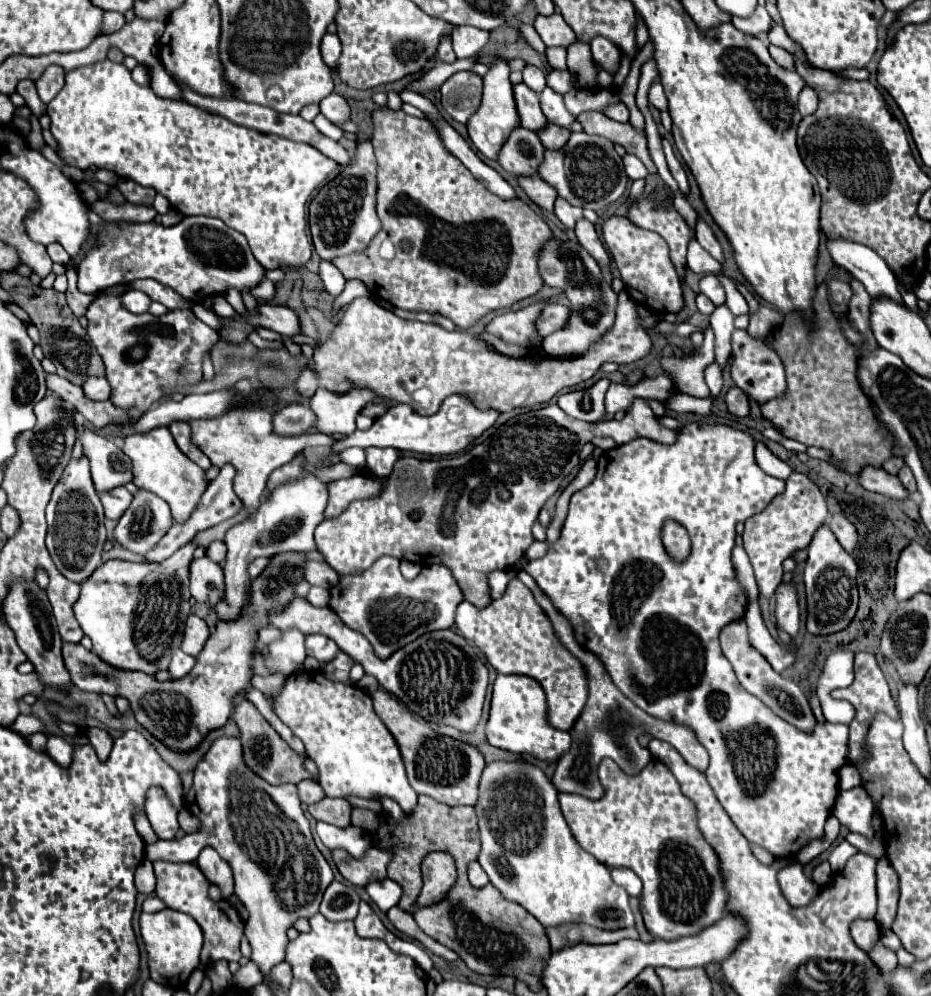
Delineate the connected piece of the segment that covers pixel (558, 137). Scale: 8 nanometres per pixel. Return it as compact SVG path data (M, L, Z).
M549 123L545 129L539 131L539 139L545 145L545 149L549 149L549 151L557 151L557 147L565 147L569 135L571 135L569 129L563 129L553 123Z

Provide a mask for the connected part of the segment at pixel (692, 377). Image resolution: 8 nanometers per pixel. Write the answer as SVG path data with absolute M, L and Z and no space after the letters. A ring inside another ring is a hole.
M705 327L705 341L703 345L693 350L683 349L683 359L669 357L661 359L663 369L667 369L673 375L673 383L679 391L693 395L693 397L709 397L709 389L703 381L703 369L713 363L713 331L711 327Z

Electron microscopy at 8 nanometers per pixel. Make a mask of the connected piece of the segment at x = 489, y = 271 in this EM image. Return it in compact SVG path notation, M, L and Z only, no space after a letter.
M379 109L373 113L373 123L375 123L375 133L373 133L373 149L375 149L375 157L377 157L377 181L379 181L379 193L377 193L377 215L383 223L383 229L375 235L375 239L369 243L369 247L363 253L351 253L339 259L333 259L333 263L339 267L339 271L345 275L345 279L361 279L369 291L385 301L389 301L391 305L405 309L405 311L415 311L415 313L439 313L447 319L451 319L457 329L469 329L473 327L483 315L487 315L489 311L497 311L497 309L505 309L511 307L515 301L525 299L535 295L541 287L543 287L543 279L539 275L539 247L543 247L543 243L547 243L547 239L551 239L551 229L549 225L521 199L513 199L513 201L505 201L499 199L497 195L491 195L465 167L463 163L459 163L459 159L455 159L445 147L443 141L439 139L439 131L435 131L435 125L427 119L417 119L417 117L409 117L403 111L391 111L391 109Z

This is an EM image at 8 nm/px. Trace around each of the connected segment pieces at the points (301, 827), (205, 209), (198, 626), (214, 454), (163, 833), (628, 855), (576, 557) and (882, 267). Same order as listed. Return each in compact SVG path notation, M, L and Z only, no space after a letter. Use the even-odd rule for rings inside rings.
M219 737L195 767L195 779L185 797L185 807L201 819L203 831L185 835L179 841L145 845L145 858L169 863L195 861L199 851L211 845L233 869L235 895L249 913L245 937L253 949L251 961L257 963L263 977L269 979L271 969L285 959L289 943L285 931L297 917L317 913L323 891L333 881L333 871L313 841L311 825L297 797L297 787L293 783L265 783L243 763L239 737ZM277 883L285 883L287 887L277 891Z
M101 61L69 71L65 79L61 93L47 105L47 115L53 121L51 133L61 147L59 155L67 165L81 169L95 165L113 171L119 177L153 187L183 215L221 219L247 237L255 259L265 269L303 267L311 259L313 246L308 235L307 205L313 191L341 169L339 163L323 157L311 145L231 125L225 117L181 99L157 97L149 87L139 87L125 65Z
M189 615L181 649L183 649L187 655L197 657L197 655L201 653L205 641L207 641L207 637L209 637L209 627L207 627L207 623L205 623L201 617L197 617L197 615Z
M262 405L235 407L219 419L199 419L199 421L191 421L189 425L193 429L193 443L199 445L207 453L211 463L219 467L223 463L235 463L235 469L237 469L235 493L239 495L239 499L249 511L257 511L271 471L289 463L295 453L303 451L309 445L323 445L331 449L337 443L335 437L323 435L319 431L311 435L309 433L297 435L297 437L275 435L271 427L271 411Z
M149 791L147 795L147 819L151 817L151 827L161 839L173 839L175 833L179 831L179 821L177 821L177 811L171 807L167 797L161 791Z
M603 759L599 765L599 781L605 789L605 795L601 799L587 799L575 793L559 793L561 811L577 843L597 861L609 867L629 867L641 877L643 891L639 903L645 927L653 939L671 941L685 935L695 935L711 927L711 923L717 923L727 913L729 899L725 883L721 879L719 855L715 855L713 847L703 841L703 835L699 835L695 805L687 801L687 797L679 791L679 783L675 775L671 775L669 767L657 759L651 759L643 771L637 775L627 775L615 761Z
M693 421L693 423L681 425L675 435L677 435L677 439L671 445L651 441L647 437L639 437L639 439L627 443L627 445L619 445L615 449L605 451L599 459L595 481L571 495L569 513L567 513L567 519L565 519L559 541L549 547L545 557L529 561L523 569L549 595L553 605L573 623L577 641L585 649L589 649L591 653L601 657L609 675L613 677L615 685L621 689L621 693L625 697L629 697L635 705L639 705L643 711L647 711L649 715L653 715L657 719L677 721L677 723L683 723L683 725L687 725L695 731L699 743L707 749L707 753L711 757L709 767L705 771L707 781L713 787L719 803L729 813L729 817L737 825L737 829L747 837L747 841L767 849L773 857L795 857L805 845L809 845L815 839L825 837L825 821L827 821L827 817L833 809L835 797L839 793L839 787L837 787L839 785L839 773L837 771L847 763L847 733L849 733L849 729L847 729L847 725L833 725L833 723L819 725L817 723L817 727L811 735L811 733L805 733L805 731L797 729L795 725L783 721L769 707L765 707L755 695L747 693L741 687L741 683L735 677L735 671L733 671L731 663L727 663L727 657L719 649L719 631L721 631L721 627L727 625L729 621L733 621L735 617L743 615L743 609L747 605L745 595L741 593L741 587L735 581L735 573L733 573L733 565L731 565L731 549L735 547L735 537L737 537L735 527L737 527L739 521L747 521L751 515L761 513L771 503L771 499L775 499L775 495L781 495L783 487L785 487L785 481L767 475L755 463L755 451L753 451L755 449L755 439L747 431L741 431L741 429L731 427L731 425L707 425L707 423L701 423L701 421ZM667 519L677 521L689 533L691 553L683 561L671 559L671 555L663 547L661 531L663 531Z
M845 239L827 241L827 249L833 261L845 267L847 271L851 271L853 277L865 285L871 297L875 299L885 297L885 299L895 299L897 303L903 303L895 275L889 271L887 263L873 249Z

